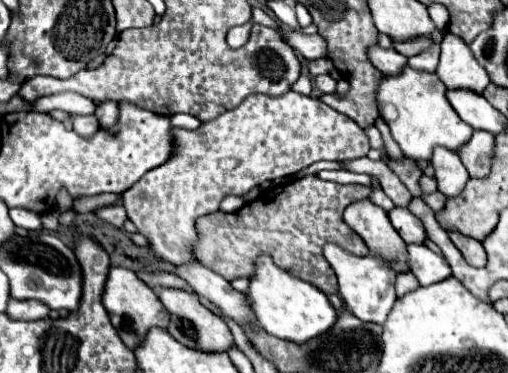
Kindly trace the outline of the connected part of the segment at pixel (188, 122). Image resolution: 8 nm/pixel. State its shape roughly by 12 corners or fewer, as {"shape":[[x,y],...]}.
{"shape":[[186,113],[172,115],[170,121],[180,129],[198,129],[202,121]]}

